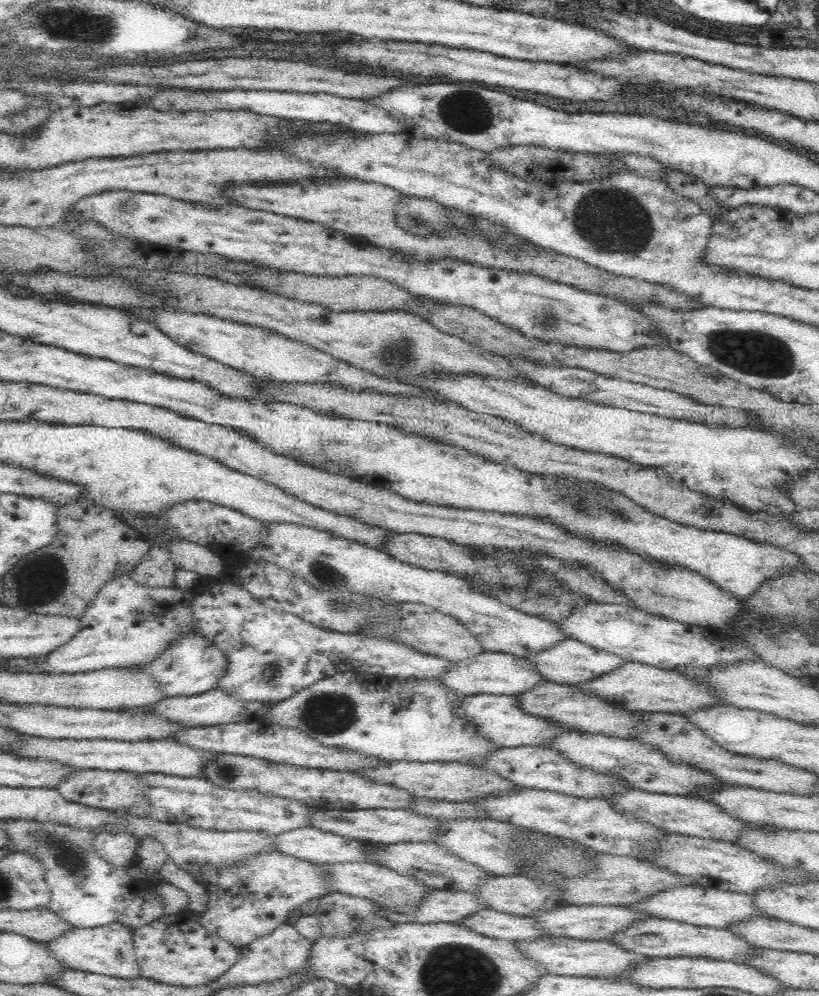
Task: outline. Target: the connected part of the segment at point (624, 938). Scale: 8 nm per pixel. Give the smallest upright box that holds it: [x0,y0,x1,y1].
[610,918,758,964]

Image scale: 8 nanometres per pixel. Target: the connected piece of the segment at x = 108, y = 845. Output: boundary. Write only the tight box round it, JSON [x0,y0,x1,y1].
[93,832,139,867]

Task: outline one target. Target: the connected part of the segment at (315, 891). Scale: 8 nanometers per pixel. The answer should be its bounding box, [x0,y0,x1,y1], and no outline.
[196,851,333,948]

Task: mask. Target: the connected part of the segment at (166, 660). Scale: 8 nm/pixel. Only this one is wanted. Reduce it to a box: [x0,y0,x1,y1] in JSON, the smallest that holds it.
[128,633,227,697]

